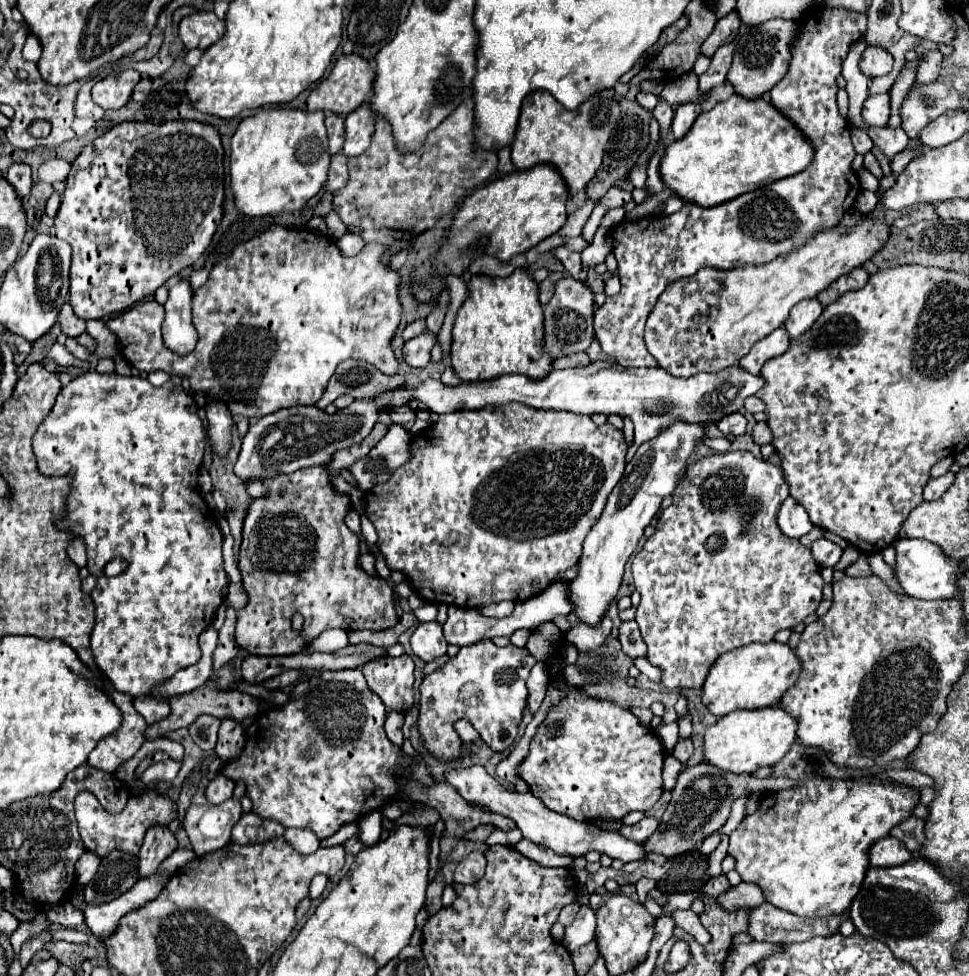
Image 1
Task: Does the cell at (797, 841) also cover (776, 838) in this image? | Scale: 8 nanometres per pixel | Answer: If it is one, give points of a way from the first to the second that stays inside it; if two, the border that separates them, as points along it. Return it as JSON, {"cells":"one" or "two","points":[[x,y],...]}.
{"cells":"one","points":[[777,847]]}

